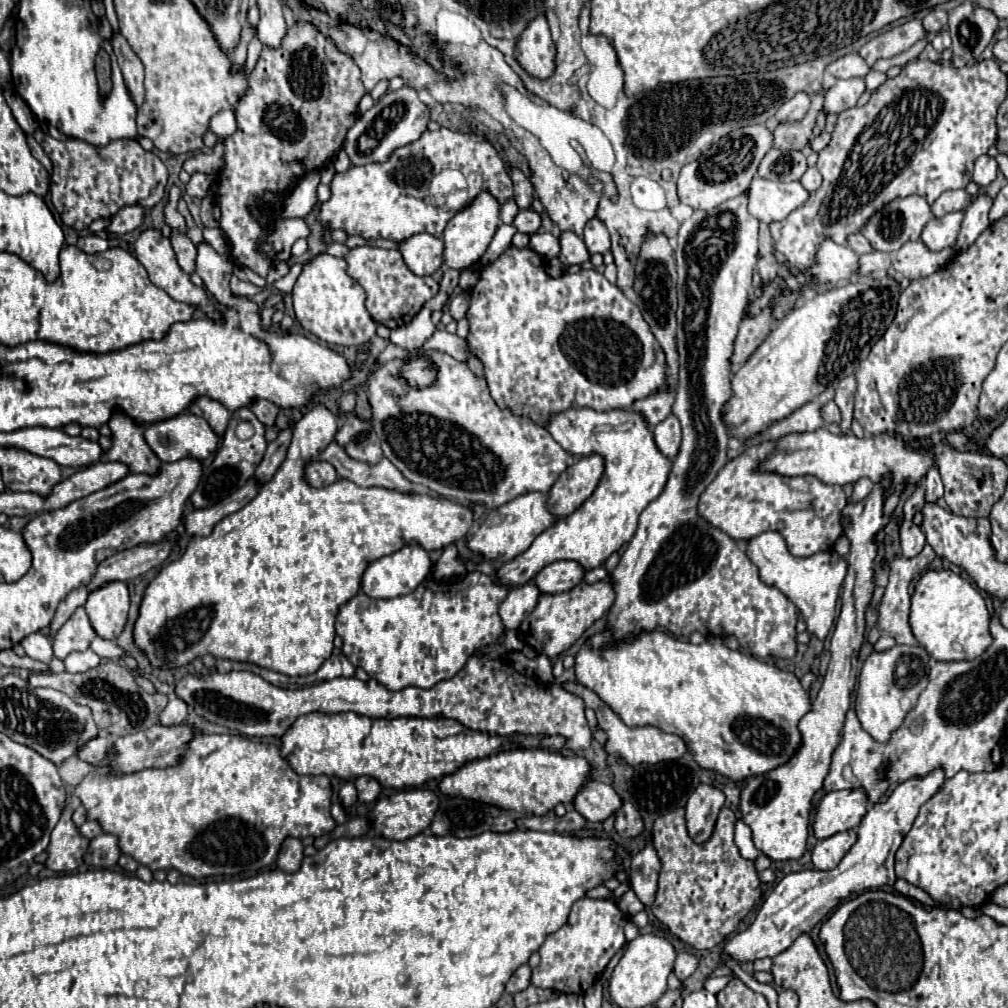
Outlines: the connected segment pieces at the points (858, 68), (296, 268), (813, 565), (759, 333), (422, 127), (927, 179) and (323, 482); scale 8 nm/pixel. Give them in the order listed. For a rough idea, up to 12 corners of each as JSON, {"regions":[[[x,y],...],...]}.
{"regions":[[[857,52],[827,66],[837,78],[863,78],[871,68]],[[313,257],[295,264],[285,277],[268,284],[282,293],[291,294],[293,286],[303,268]],[[779,532],[747,540],[765,584],[825,640],[847,562],[835,550],[797,558]],[[773,316],[743,318],[731,366],[743,364],[767,338]],[[411,86],[357,116],[343,148],[351,164],[383,162],[429,124]],[[909,62],[837,116],[773,246],[807,272],[997,142],[1007,76]],[[329,462],[305,468],[305,480],[313,488],[333,484],[337,472]]]}

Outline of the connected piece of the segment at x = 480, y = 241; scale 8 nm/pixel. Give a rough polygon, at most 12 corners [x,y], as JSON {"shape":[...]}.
{"shape":[[483,190],[443,232],[445,266],[469,268],[499,228],[497,198]]}

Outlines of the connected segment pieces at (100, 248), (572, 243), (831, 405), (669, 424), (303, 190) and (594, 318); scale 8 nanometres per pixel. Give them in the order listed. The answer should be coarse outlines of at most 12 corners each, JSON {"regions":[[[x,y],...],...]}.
{"regions":[[[83,234],[77,248],[87,254],[99,254],[109,248],[101,234]],[[561,234],[559,260],[565,266],[589,260],[577,234]],[[831,400],[821,408],[827,424],[839,424],[841,410]],[[673,414],[653,428],[661,454],[679,452],[681,426]],[[309,172],[283,202],[283,218],[303,218],[315,204],[319,172]],[[513,244],[467,344],[537,426],[665,382],[641,310],[595,268]]]}

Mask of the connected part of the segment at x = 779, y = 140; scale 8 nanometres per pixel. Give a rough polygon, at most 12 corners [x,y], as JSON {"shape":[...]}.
{"shape":[[815,94],[809,114],[773,130],[779,150],[803,150],[809,144],[823,94]]}

